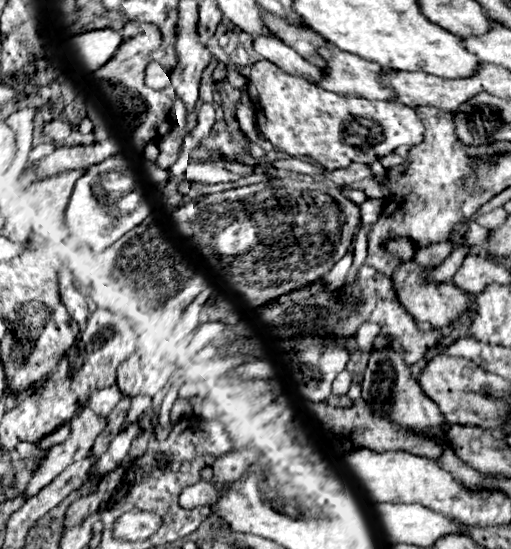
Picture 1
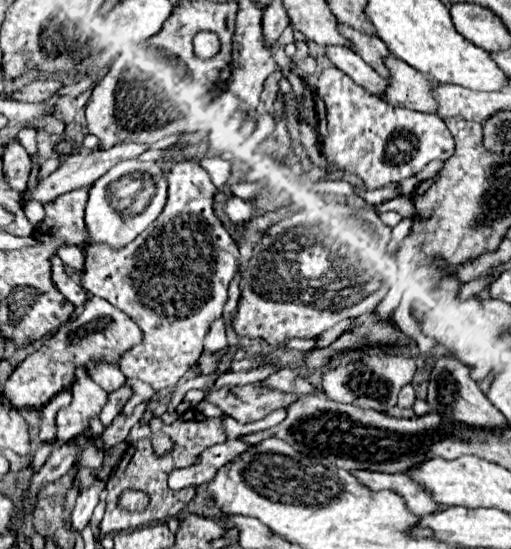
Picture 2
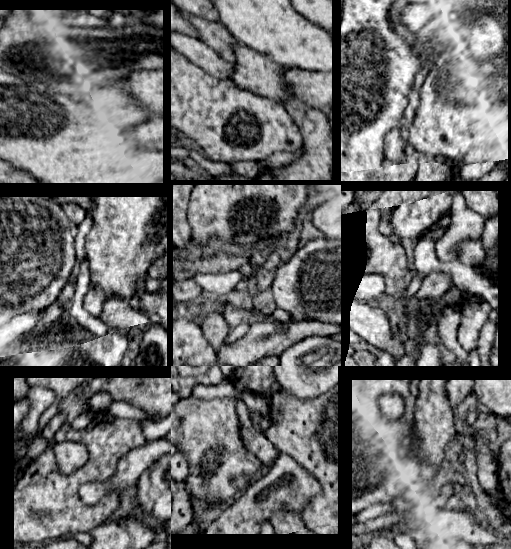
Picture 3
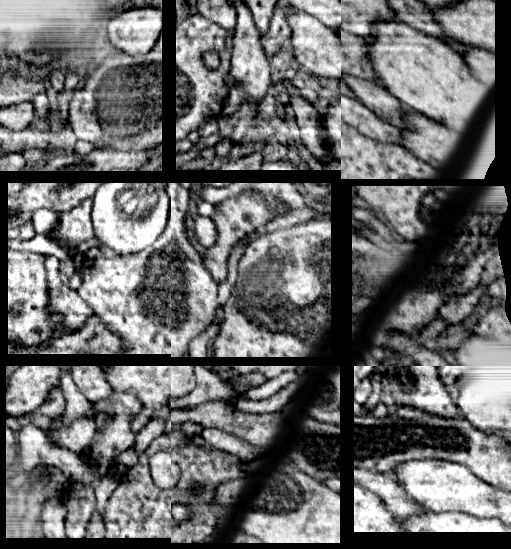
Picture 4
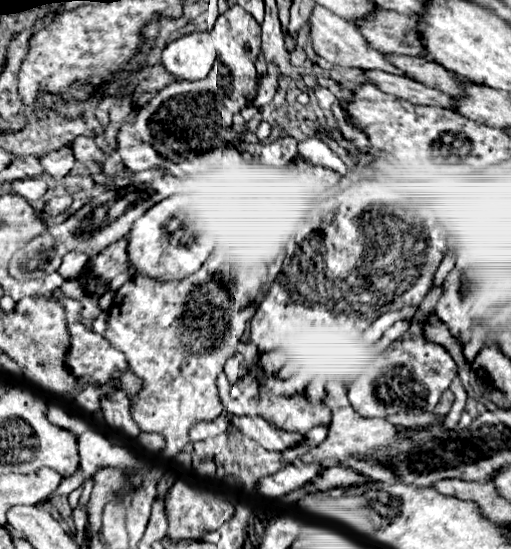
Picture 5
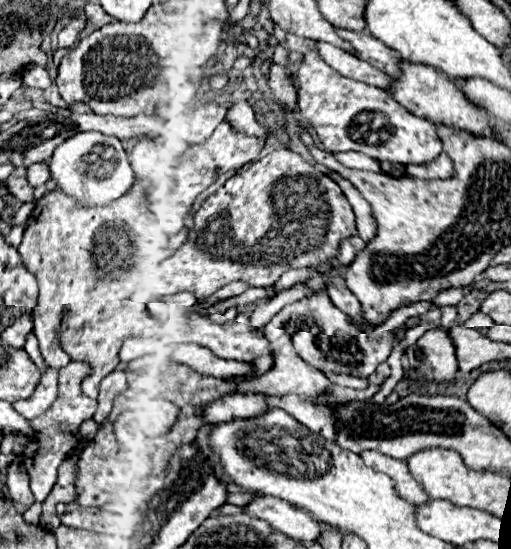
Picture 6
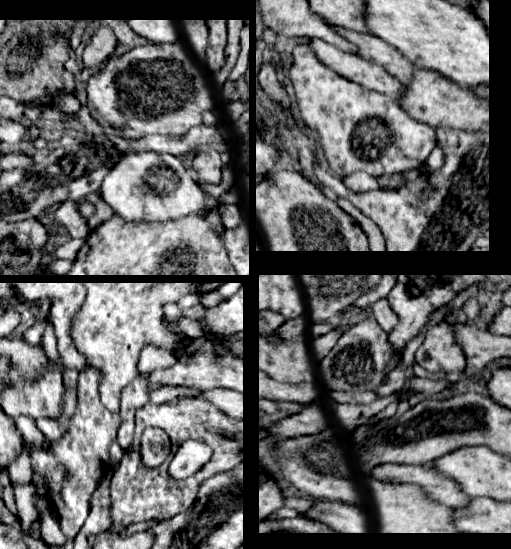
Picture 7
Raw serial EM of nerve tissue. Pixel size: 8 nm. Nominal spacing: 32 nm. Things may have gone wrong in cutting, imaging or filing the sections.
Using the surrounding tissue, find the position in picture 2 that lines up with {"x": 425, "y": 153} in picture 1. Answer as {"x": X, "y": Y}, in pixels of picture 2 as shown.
{"x": 453, "y": 165}

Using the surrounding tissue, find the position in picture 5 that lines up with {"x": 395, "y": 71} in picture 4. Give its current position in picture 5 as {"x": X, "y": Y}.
{"x": 439, "y": 40}

